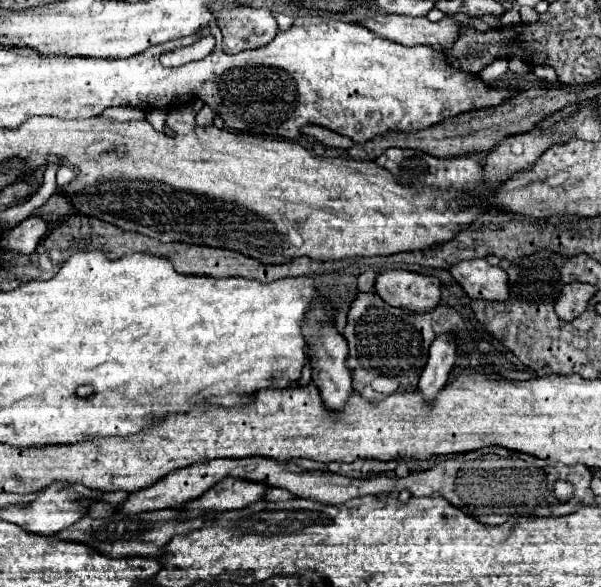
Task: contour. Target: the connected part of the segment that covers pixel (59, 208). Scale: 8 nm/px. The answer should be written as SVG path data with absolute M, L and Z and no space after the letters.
M53 194L41 208L33 210L31 216L39 216L45 222L57 222L61 216L65 216L69 212L71 212L71 204L67 202L67 198L61 194Z

